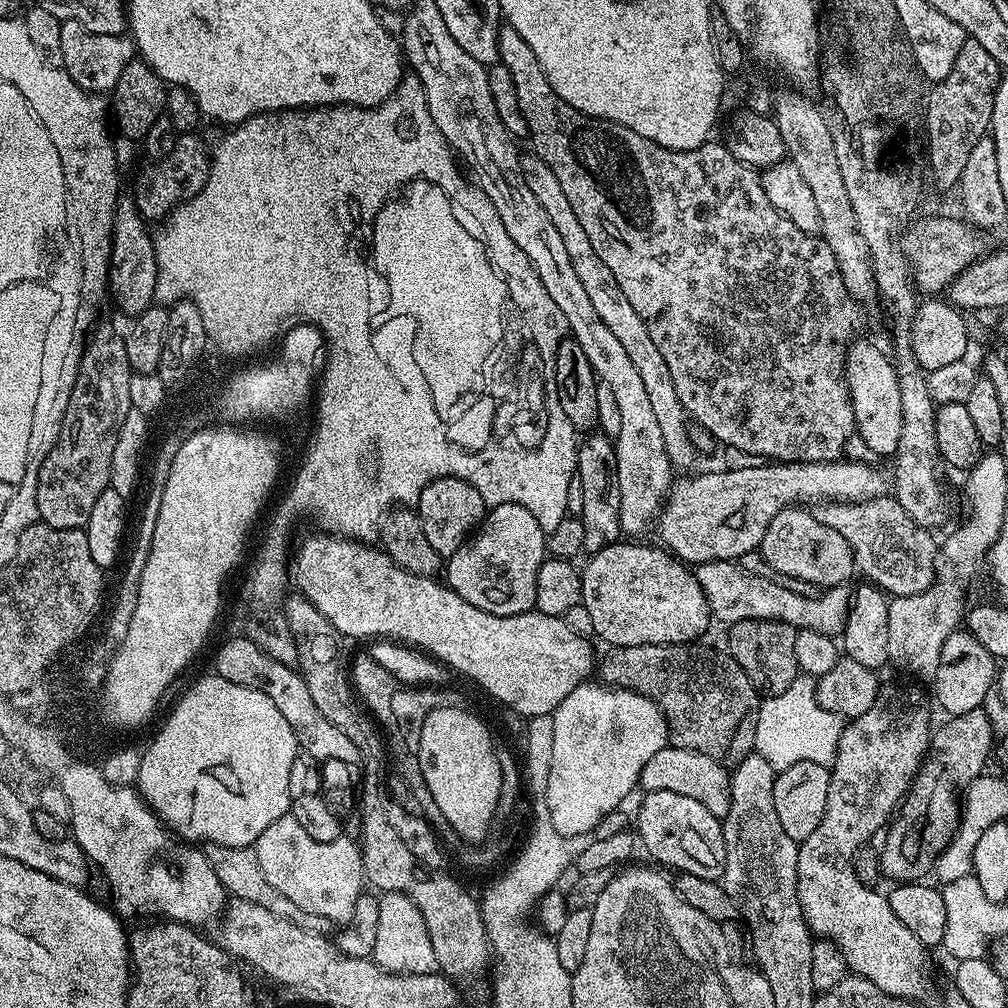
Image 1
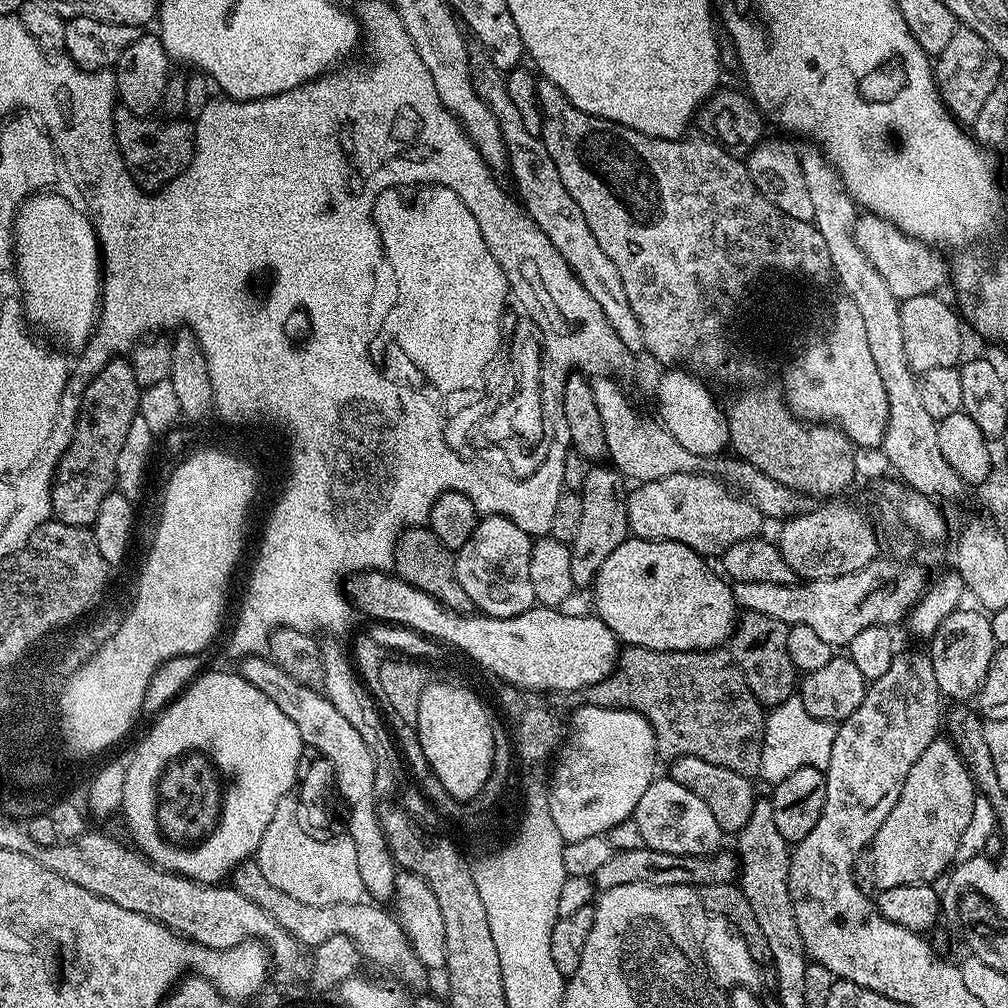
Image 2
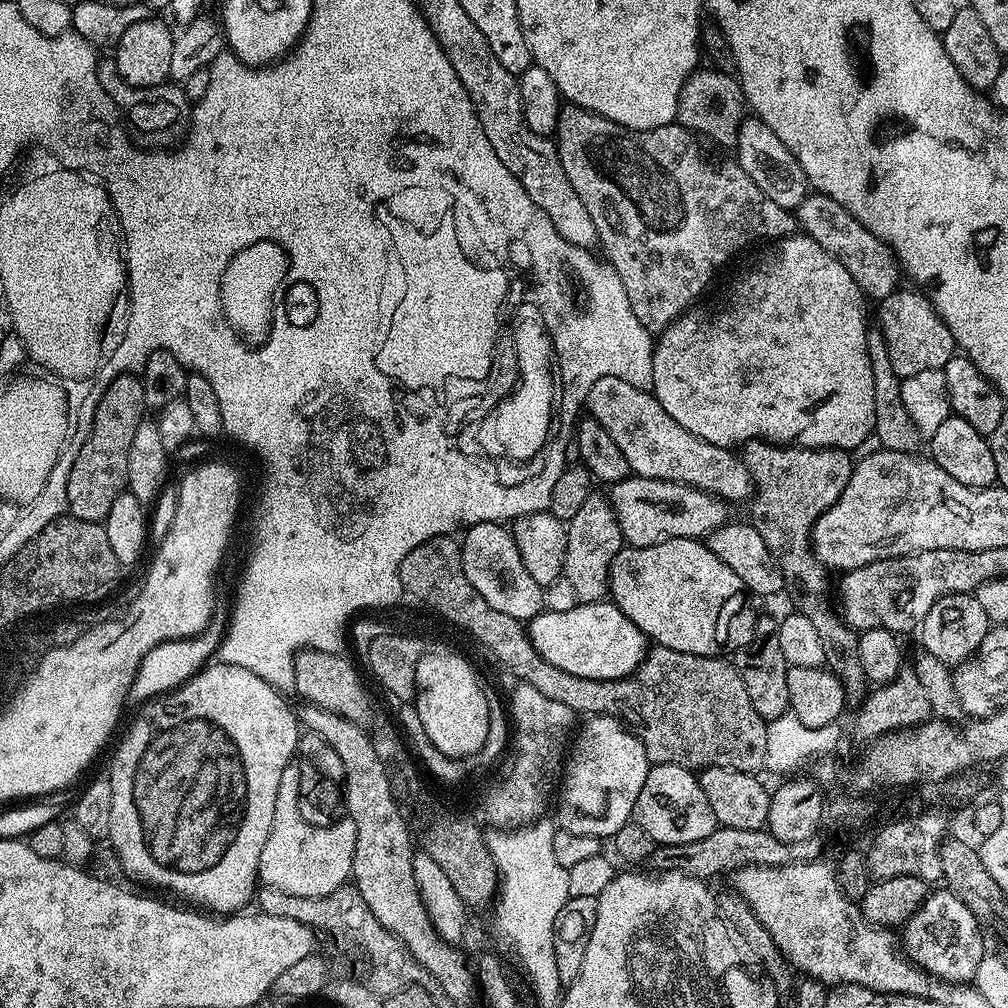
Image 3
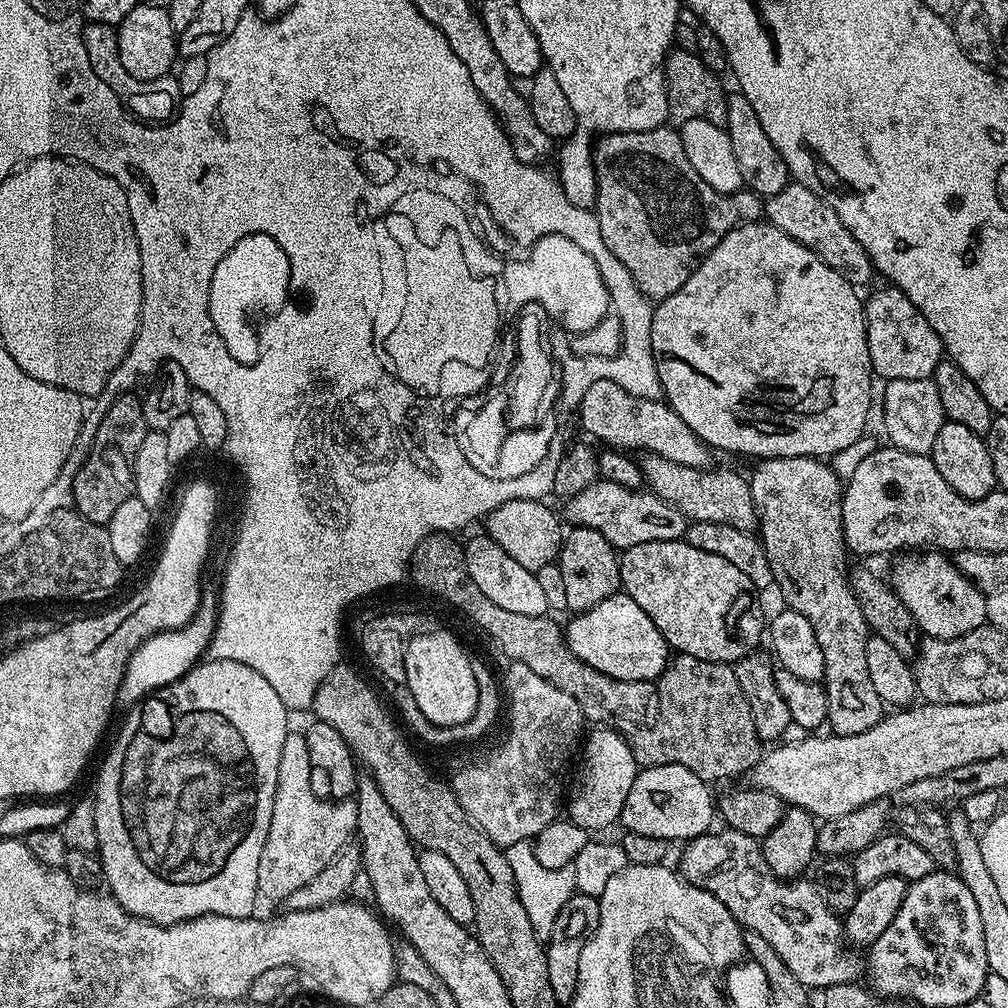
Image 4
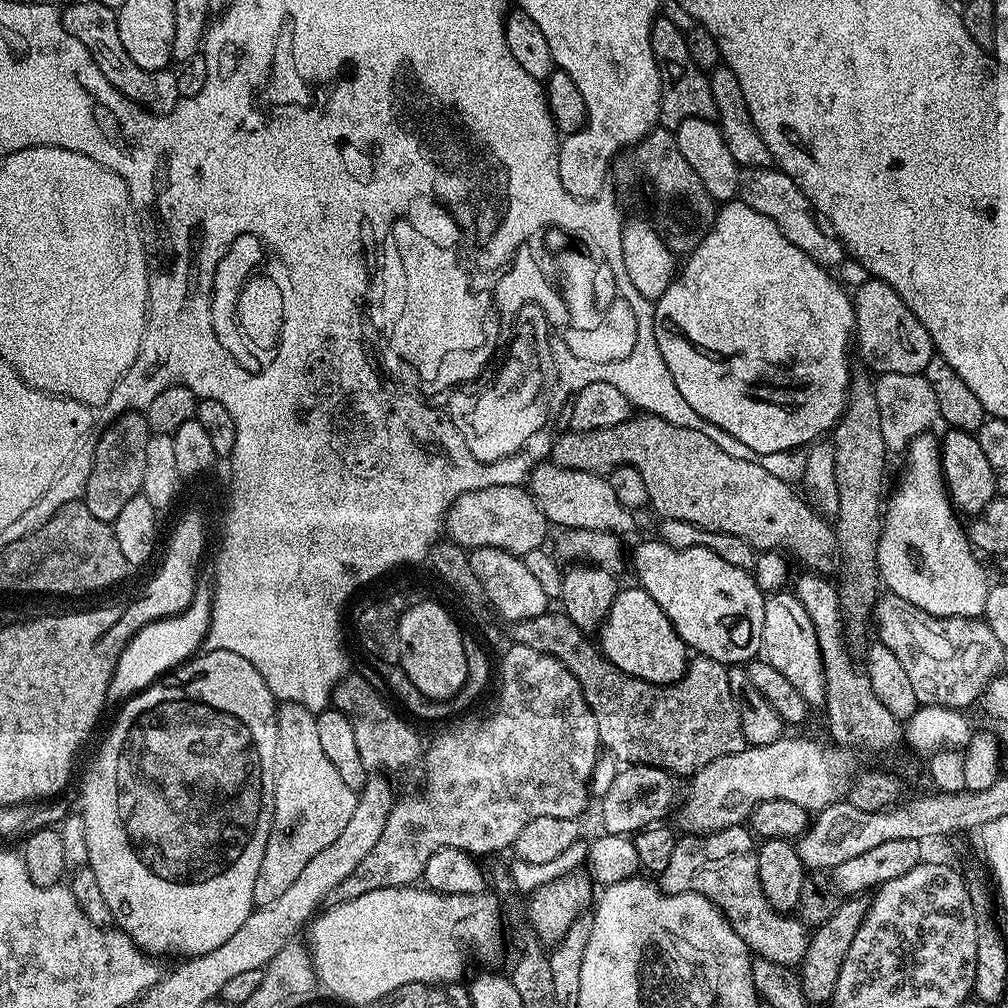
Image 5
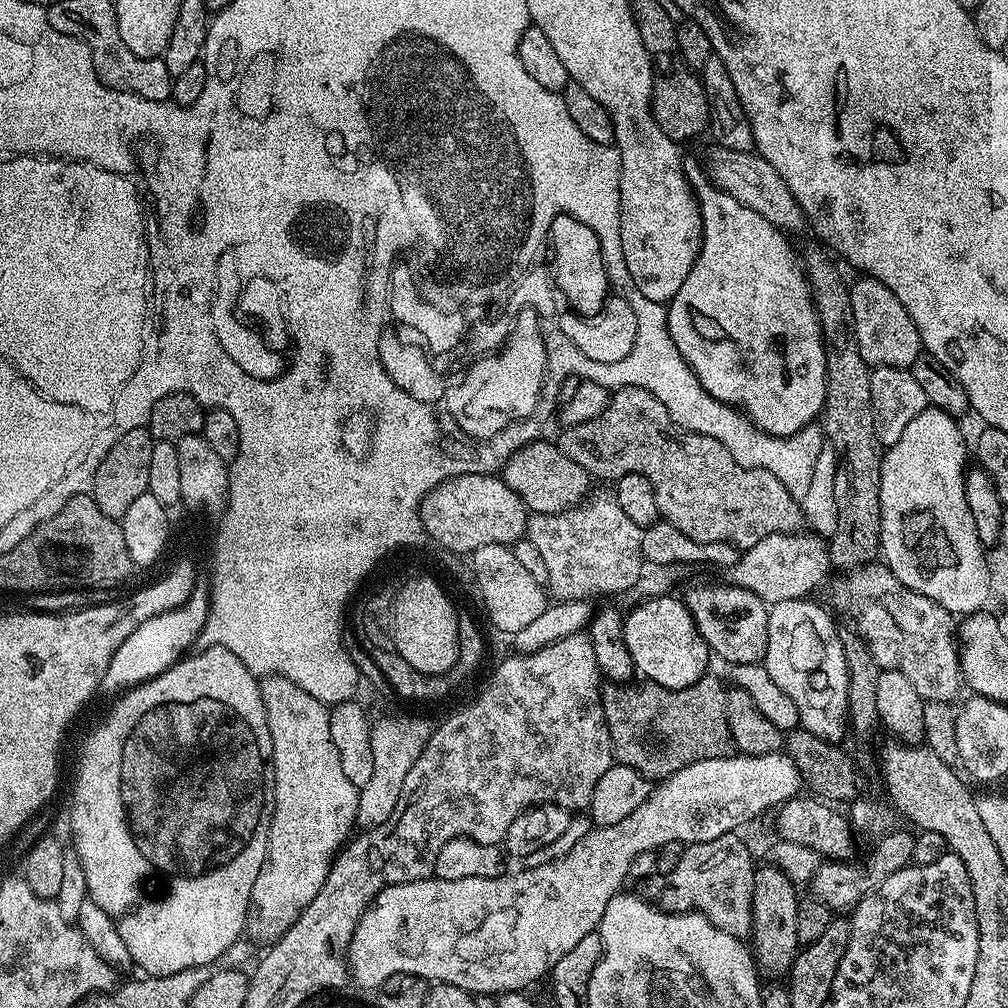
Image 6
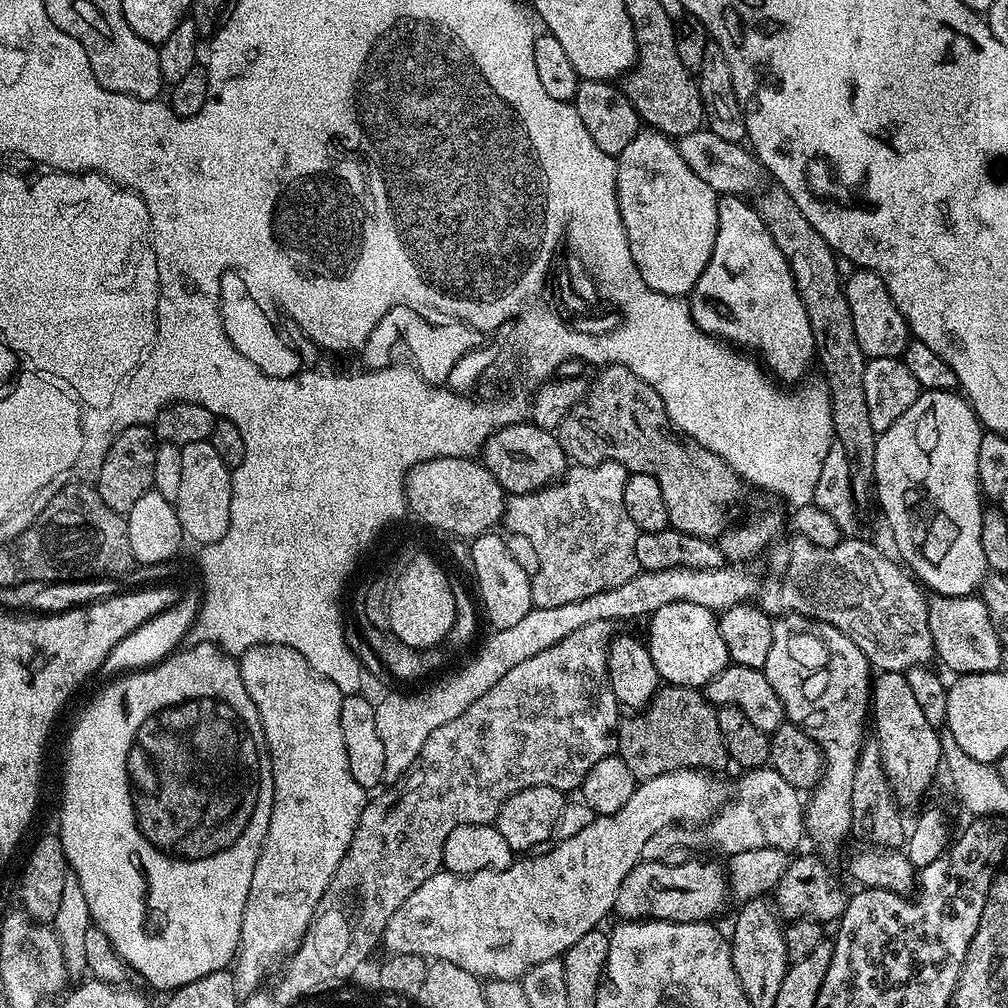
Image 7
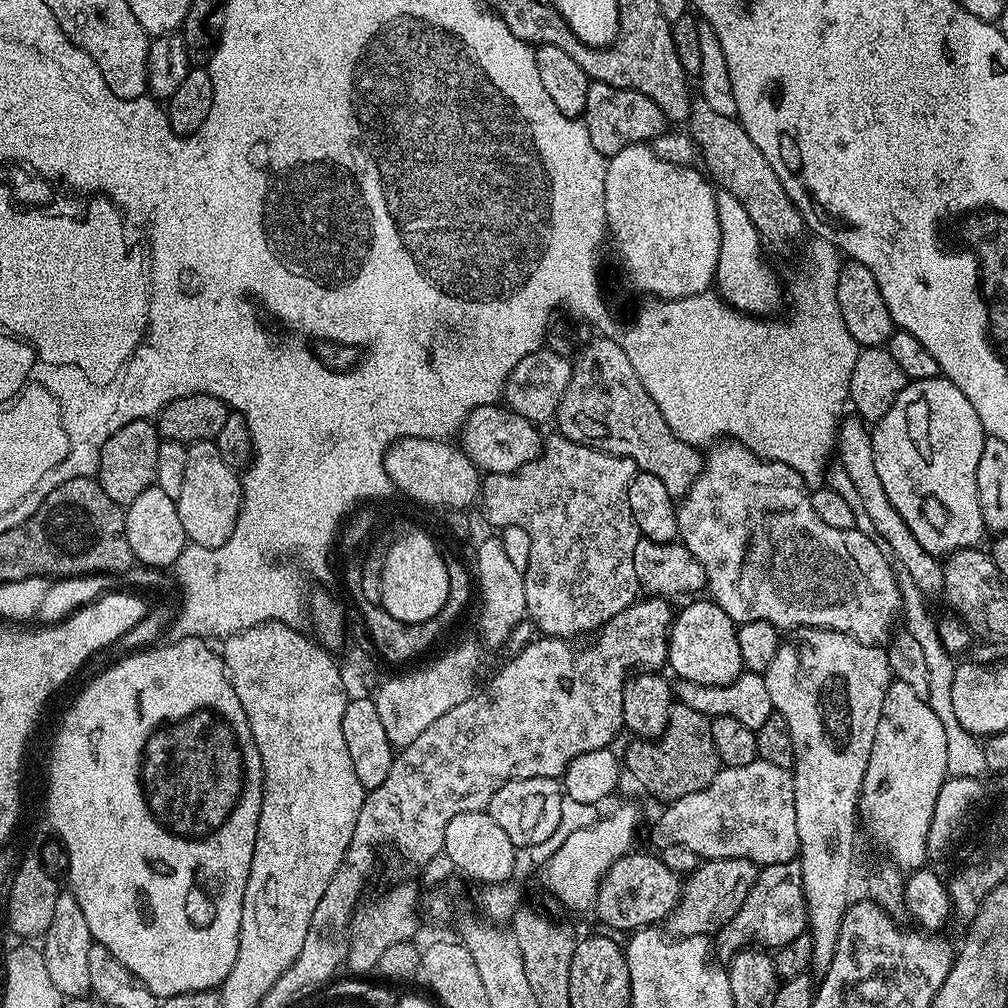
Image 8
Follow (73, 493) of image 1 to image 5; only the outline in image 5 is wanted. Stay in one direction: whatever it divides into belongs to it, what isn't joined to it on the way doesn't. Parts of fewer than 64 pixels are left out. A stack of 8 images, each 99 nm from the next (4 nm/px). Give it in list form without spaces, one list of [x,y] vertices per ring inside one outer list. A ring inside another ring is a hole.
[[[140,410],[117,415],[104,431],[98,442],[82,497],[82,503],[88,507],[90,514],[94,514],[94,518],[102,518],[102,522],[112,524],[126,507],[126,502],[141,495],[142,478],[146,474],[146,442],[149,435],[147,415]]]

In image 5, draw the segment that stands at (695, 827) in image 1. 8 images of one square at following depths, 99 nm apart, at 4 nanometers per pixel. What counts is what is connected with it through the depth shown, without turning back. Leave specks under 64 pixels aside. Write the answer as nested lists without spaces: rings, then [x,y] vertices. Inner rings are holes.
[[[634,764],[624,766],[617,771],[610,790],[602,793],[604,800],[600,804],[600,820],[604,823],[603,831],[618,836],[626,836],[651,828],[668,812],[672,804],[673,777],[654,766]]]

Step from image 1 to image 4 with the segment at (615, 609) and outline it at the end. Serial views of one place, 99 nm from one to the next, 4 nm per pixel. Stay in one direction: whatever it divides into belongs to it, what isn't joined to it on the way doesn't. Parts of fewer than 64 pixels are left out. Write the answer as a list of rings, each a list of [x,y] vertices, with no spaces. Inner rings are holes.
[[[687,539],[642,542],[638,546],[623,549],[620,556],[620,583],[623,591],[627,592],[630,598],[634,598],[634,602],[638,602],[638,606],[642,606],[642,610],[646,610],[646,614],[650,614],[654,626],[658,626],[660,633],[666,638],[669,649],[675,650],[677,653],[702,658],[710,662],[718,662],[719,664],[735,665],[736,661],[743,658],[743,656],[753,655],[759,649],[756,647],[760,644],[760,635],[763,632],[765,635],[766,616],[764,620],[764,612],[760,609],[759,602],[756,601],[758,592],[757,589],[753,588],[750,578],[746,578],[746,574],[742,574],[742,570],[738,570],[738,566],[726,562],[726,558],[718,558],[718,554],[706,554],[706,550],[698,550],[698,546],[690,546]]]

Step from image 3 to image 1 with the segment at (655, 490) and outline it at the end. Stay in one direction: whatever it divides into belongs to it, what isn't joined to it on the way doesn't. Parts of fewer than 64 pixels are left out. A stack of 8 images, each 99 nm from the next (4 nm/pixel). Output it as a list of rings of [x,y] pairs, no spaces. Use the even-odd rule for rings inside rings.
[[[841,458],[830,462],[809,464],[785,464],[783,462],[760,462],[757,468],[732,468],[729,472],[704,472],[701,476],[677,479],[668,491],[668,498],[660,509],[654,525],[654,532],[660,535],[659,543],[667,548],[677,560],[689,566],[718,562],[719,560],[739,561],[747,552],[757,551],[770,526],[770,522],[784,508],[808,506],[821,502],[857,504],[889,495],[890,476],[880,468],[871,468],[860,460]]]

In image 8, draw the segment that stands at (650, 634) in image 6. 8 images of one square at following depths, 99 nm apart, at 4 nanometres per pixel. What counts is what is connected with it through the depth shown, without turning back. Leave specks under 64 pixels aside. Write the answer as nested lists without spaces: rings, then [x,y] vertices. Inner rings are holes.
[[[710,598],[696,600],[677,611],[668,643],[667,667],[673,668],[679,679],[706,686],[722,686],[734,682],[745,671],[742,653],[738,650],[736,621]]]

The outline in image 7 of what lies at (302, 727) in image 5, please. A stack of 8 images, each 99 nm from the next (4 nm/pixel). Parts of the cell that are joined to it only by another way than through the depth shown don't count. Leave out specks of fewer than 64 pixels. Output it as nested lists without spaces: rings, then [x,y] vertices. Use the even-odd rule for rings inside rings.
[[[281,644],[254,646],[239,653],[238,663],[246,694],[250,694],[250,702],[254,702],[260,715],[274,778],[270,826],[254,866],[254,878],[250,878],[250,894],[242,914],[240,947],[234,957],[236,994],[237,997],[247,998],[298,950],[314,910],[322,894],[326,894],[326,886],[330,886],[338,870],[338,862],[342,862],[354,838],[354,830],[366,803],[366,789],[358,786],[358,782],[354,782],[354,774],[350,774],[340,721],[345,695],[334,686],[334,682],[316,675],[298,650]]]

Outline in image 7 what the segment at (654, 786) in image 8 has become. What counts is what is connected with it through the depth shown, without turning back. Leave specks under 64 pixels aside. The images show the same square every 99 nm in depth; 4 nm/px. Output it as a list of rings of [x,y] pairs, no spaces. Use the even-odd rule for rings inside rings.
[[[677,684],[662,686],[647,708],[621,719],[615,737],[619,758],[630,766],[630,774],[637,781],[687,768],[716,774],[719,768],[730,764],[722,730],[718,730],[716,708],[704,699],[703,691],[695,688],[683,688]]]

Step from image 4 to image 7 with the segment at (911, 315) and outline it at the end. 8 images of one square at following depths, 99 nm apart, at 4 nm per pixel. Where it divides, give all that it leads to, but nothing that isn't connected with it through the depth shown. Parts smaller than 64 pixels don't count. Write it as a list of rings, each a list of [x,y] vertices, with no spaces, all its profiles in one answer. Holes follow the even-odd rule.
[[[862,268],[852,270],[849,276],[847,273],[843,285],[846,302],[850,306],[850,314],[854,318],[856,341],[865,357],[868,360],[903,357],[910,339],[908,323],[902,318],[898,306],[894,306],[894,302],[890,298],[890,290],[886,290],[886,282],[882,282],[882,278],[878,278],[878,274]]]

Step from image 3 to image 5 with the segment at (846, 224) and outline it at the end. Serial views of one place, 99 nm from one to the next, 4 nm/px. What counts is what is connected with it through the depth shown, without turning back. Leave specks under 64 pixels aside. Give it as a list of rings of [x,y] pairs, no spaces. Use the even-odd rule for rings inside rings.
[[[775,167],[741,171],[738,196],[754,210],[758,210],[758,214],[766,214],[766,218],[770,218],[770,222],[774,222],[774,226],[782,230],[787,240],[794,242],[794,246],[798,246],[802,254],[814,258],[814,262],[818,262],[822,267],[836,270],[836,267],[846,260],[844,245],[821,223],[806,194],[802,194],[799,186],[784,172]]]

